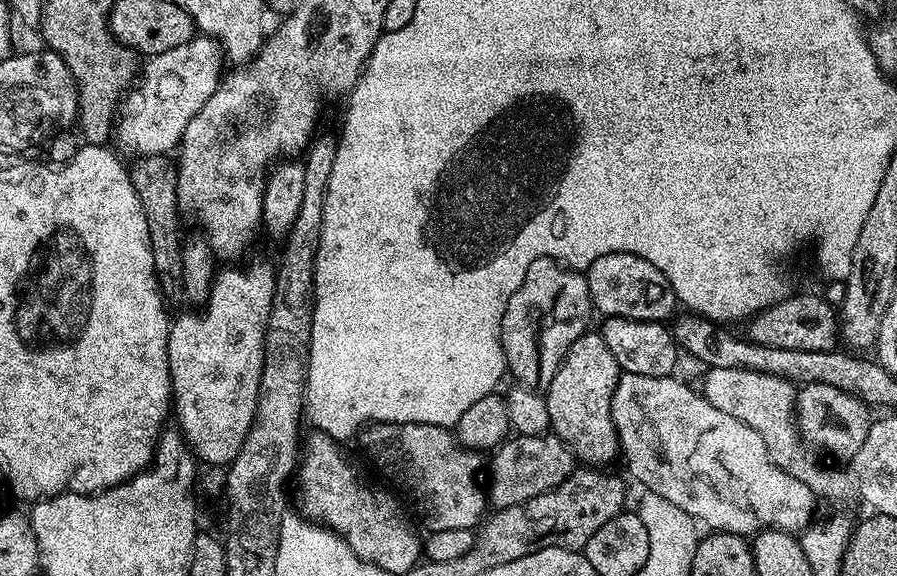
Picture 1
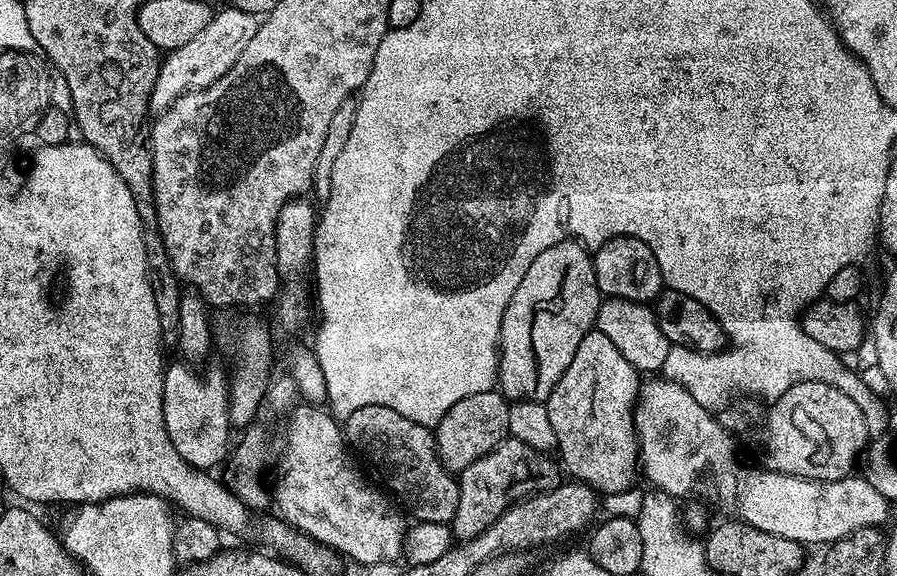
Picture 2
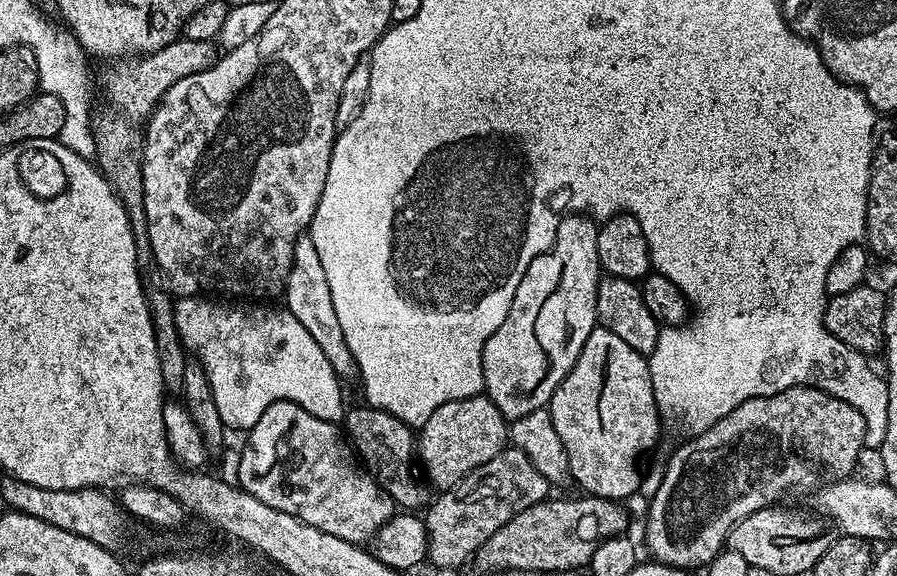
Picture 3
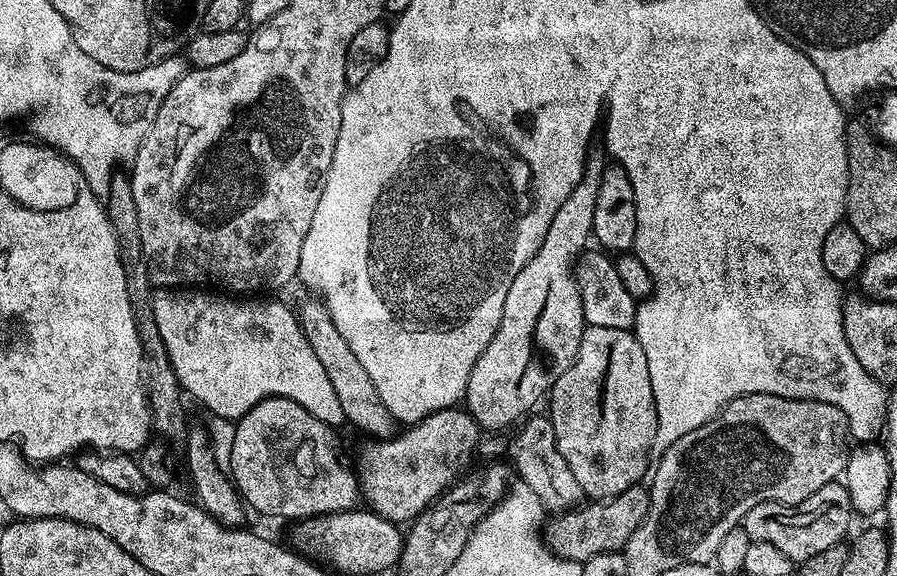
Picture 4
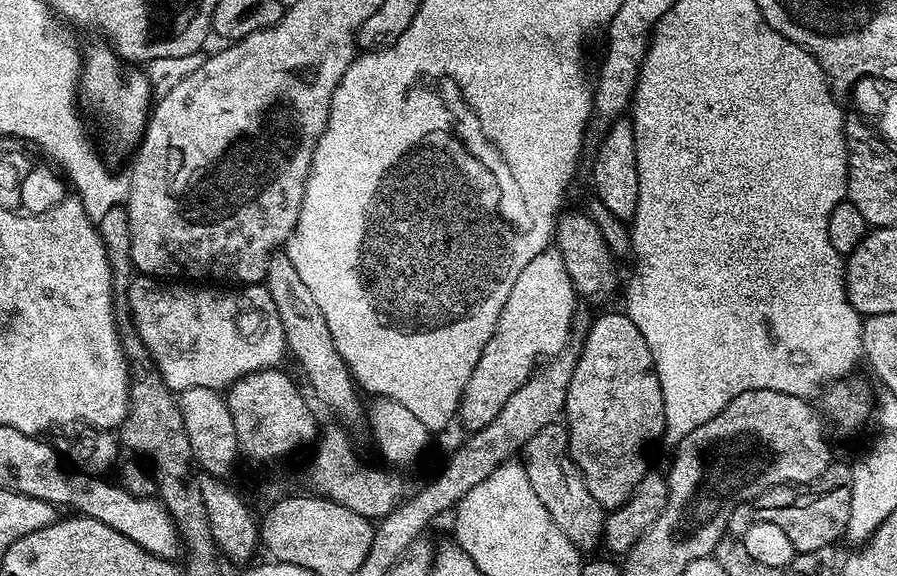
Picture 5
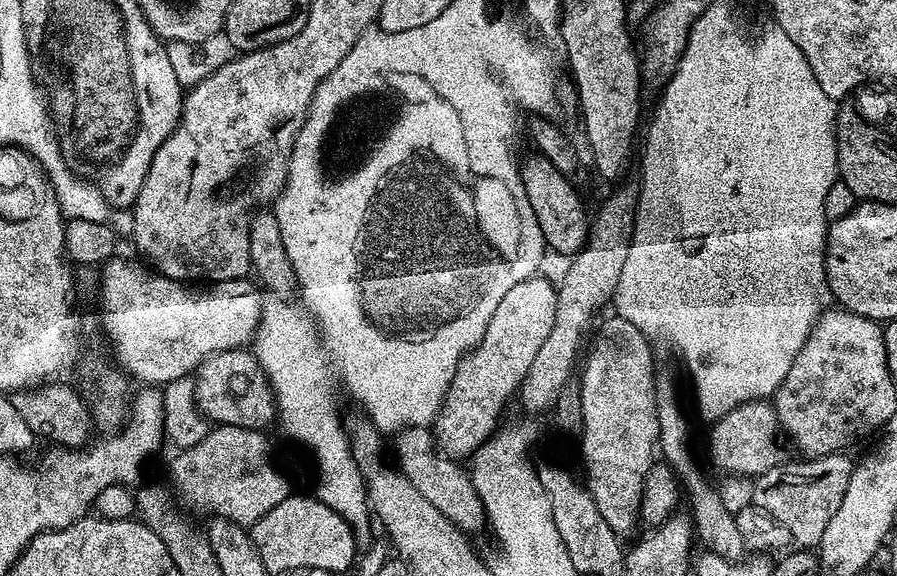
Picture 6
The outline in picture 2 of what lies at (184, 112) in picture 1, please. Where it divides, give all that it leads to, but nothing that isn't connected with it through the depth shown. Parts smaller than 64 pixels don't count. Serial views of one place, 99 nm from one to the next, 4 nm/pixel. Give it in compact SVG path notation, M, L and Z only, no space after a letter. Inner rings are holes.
M235 6L224 8L221 12L219 9L213 15L210 26L202 30L202 34L186 42L186 46L171 49L163 57L158 82L154 84L150 97L151 111L156 114L164 112L180 96L185 96L188 92L197 92L200 88L218 82L218 78L222 78L222 74L226 74L226 70L230 70L234 62L238 62L242 50L246 50L250 38L254 38L260 26L261 21L255 12L244 12Z

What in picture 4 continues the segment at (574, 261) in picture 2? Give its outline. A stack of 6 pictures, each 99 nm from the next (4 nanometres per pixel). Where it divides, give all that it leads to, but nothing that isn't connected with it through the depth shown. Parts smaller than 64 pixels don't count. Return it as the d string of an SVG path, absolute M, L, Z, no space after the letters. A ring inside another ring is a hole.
M589 151L588 162L584 165L583 180L578 182L578 186L574 186L574 190L570 190L570 198L566 198L566 202L558 206L558 214L554 214L550 230L546 230L546 238L534 254L534 258L530 258L526 266L522 266L518 278L510 282L510 294L506 294L506 306L502 310L498 330L486 346L486 350L482 350L478 362L474 362L474 370L470 370L466 410L483 429L511 429L517 422L523 421L535 409L532 407L543 396L545 399L551 393L554 382L558 382L558 378L562 378L562 374L566 374L568 367L576 361L578 346L582 342L586 325L582 314L580 287L576 284L574 275L574 258L579 257L582 250L589 247L592 236L594 206L598 206L600 175L606 167L605 153L600 152Z

